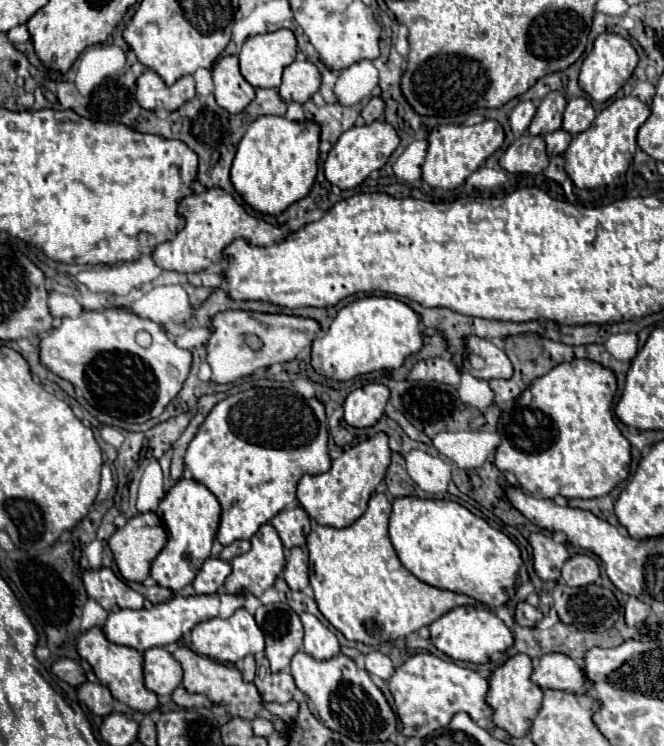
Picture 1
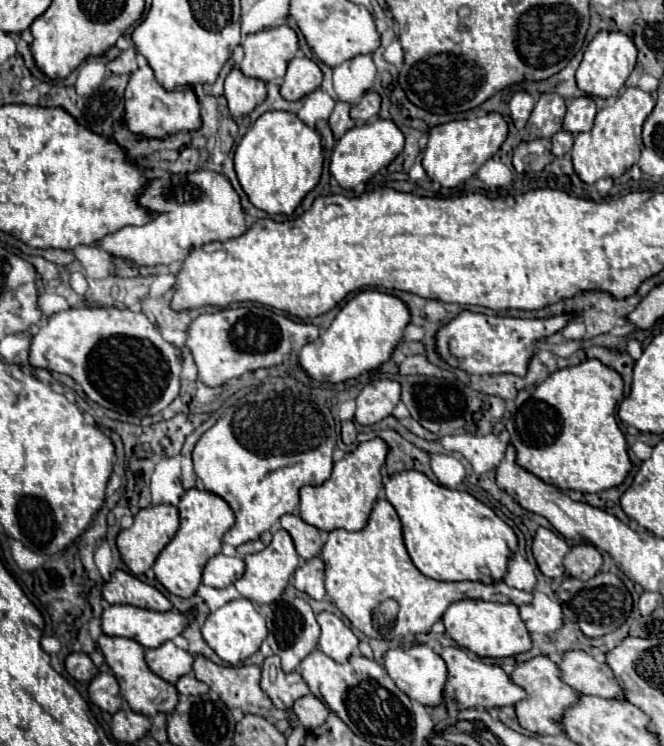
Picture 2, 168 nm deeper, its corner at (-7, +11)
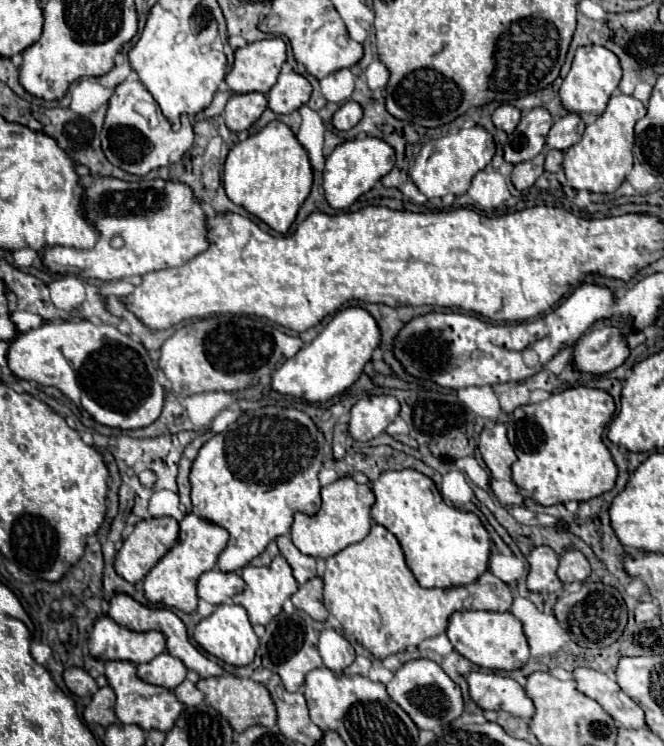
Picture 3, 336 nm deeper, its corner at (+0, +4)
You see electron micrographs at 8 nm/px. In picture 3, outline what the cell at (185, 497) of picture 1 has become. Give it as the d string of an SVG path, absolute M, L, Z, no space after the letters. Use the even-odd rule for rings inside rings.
M187 513L179 523L179 539L177 545L171 547L163 559L147 573L143 579L145 595L151 603L161 603L171 609L179 609L185 613L193 613L197 609L197 577L217 565L219 551L227 545L229 533L217 523L211 523L203 517Z

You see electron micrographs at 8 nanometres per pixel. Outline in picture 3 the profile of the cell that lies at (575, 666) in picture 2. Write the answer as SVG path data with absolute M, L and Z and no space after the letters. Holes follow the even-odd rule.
M577 667L573 671L573 679L577 683L577 689L589 699L597 701L619 725L627 729L645 727L643 709L621 691L613 677L589 667Z

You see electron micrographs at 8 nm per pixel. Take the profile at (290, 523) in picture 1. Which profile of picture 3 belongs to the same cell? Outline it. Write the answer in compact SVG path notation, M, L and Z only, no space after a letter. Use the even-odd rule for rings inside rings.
M287 535L277 537L277 545L279 545L281 555L283 555L283 557L287 559L287 563L291 565L293 577L295 577L295 581L297 581L299 585L303 585L307 579L311 579L311 577L317 575L317 573L315 573L315 557L301 553L301 551L293 545L293 541L291 541Z

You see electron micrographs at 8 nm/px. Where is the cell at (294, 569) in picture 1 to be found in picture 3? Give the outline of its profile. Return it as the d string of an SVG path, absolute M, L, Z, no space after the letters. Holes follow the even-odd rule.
M319 577L309 579L305 585L299 585L299 589L293 593L291 601L297 609L305 611L317 621L325 621L327 609L323 607L323 581Z

